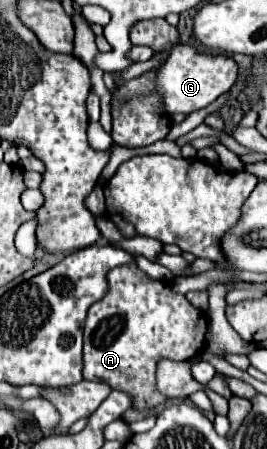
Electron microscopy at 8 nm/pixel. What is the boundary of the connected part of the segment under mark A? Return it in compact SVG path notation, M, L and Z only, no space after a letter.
M118 265L108 273L110 291L88 309L84 323L84 379L88 381L104 381L112 389L124 391L132 397L134 407L142 407L142 411L150 411L168 401L168 397L160 397L156 389L156 365L160 359L186 361L192 355L202 351L202 341L206 335L206 315L192 307L182 293L176 293L168 283L160 279L152 279L138 265Z

